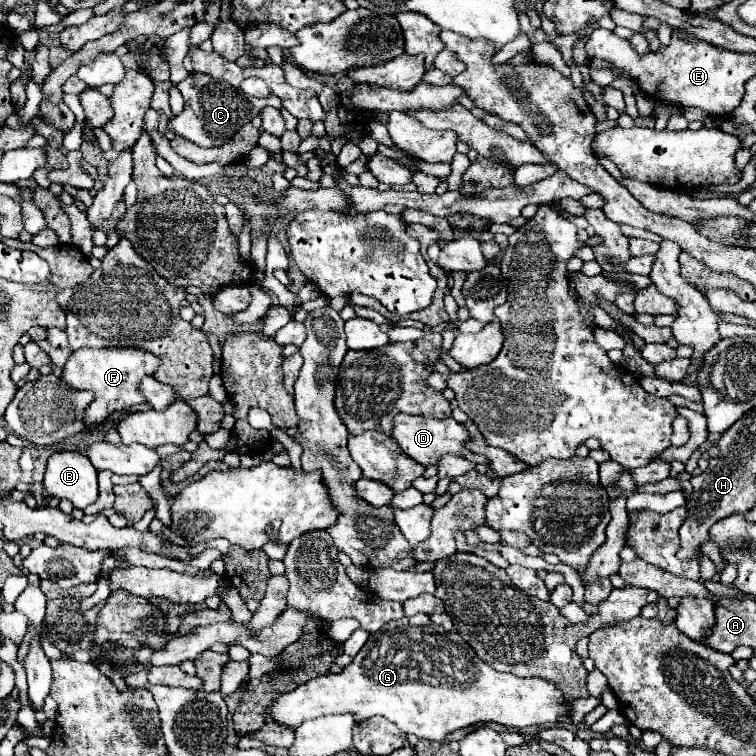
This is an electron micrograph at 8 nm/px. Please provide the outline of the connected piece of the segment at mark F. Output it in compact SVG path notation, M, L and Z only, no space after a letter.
M81 348L71 354L63 368L63 382L77 390L93 390L95 400L87 408L87 430L105 422L105 418L123 408L131 408L143 402L139 394L139 382L143 376L153 374L159 368L159 358L139 348Z

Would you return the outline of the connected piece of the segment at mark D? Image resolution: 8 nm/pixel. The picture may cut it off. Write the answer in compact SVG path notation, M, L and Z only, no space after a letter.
M397 414L393 420L393 438L399 444L399 448L413 458L415 462L429 466L439 462L439 458L443 454L455 454L455 456L463 456L473 464L489 464L485 456L471 452L469 448L465 448L465 442L469 440L469 432L465 426L461 426L459 422L455 422L453 418L447 420L437 420L437 418L423 418L423 416L409 416L409 414Z

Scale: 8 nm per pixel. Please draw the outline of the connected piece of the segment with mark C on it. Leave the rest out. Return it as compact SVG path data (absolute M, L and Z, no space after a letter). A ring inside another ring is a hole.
M191 74L177 86L181 86L181 90L183 90L185 110L179 116L175 116L169 126L175 130L175 134L179 134L203 148L223 146L225 142L229 142L231 136L241 126L245 126L253 116L257 116L261 112L261 108L265 108L265 106L281 108L281 100L273 94L267 98L251 98L251 96L243 94L239 88L227 86L227 82L211 78L207 74ZM193 98L195 98L195 106L189 104Z

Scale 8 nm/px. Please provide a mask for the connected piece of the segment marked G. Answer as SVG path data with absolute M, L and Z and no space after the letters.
M417 614L413 618L405 616L397 622L389 622L383 630L371 634L341 674L317 676L297 686L293 692L279 694L267 708L265 718L295 730L305 720L327 714L353 714L355 722L381 714L397 724L405 734L439 742L459 728L485 722L499 722L507 728L519 730L527 726L555 726L561 716L571 714L571 708L553 682L543 678L519 678L511 672L497 672L493 666L485 664L457 632L447 632L443 626L435 626L429 616Z

